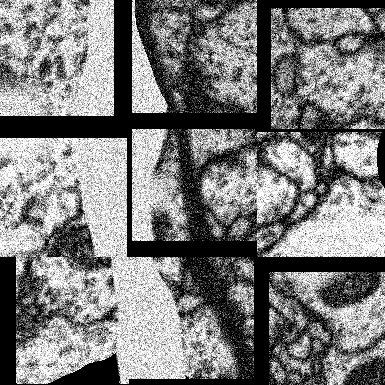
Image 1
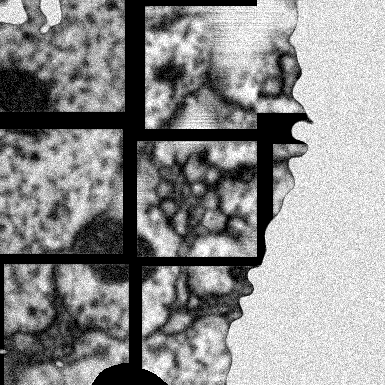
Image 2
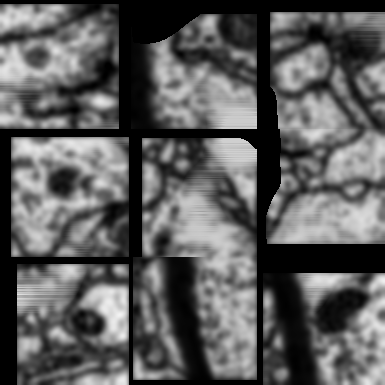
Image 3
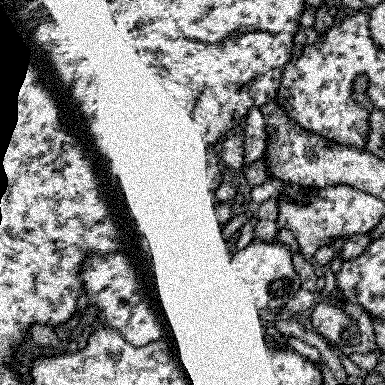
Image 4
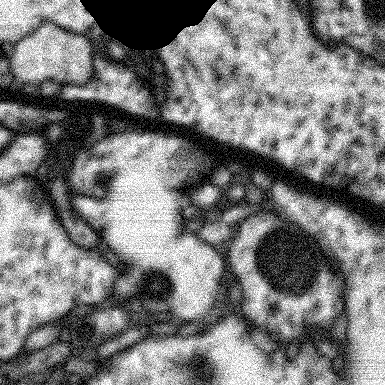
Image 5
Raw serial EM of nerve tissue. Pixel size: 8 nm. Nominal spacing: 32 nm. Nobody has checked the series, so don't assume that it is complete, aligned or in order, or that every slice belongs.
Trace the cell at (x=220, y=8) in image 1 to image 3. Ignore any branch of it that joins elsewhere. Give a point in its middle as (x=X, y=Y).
(x=232, y=203)

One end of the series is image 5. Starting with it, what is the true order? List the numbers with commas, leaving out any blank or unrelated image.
5, 3, 4, 2, 1

